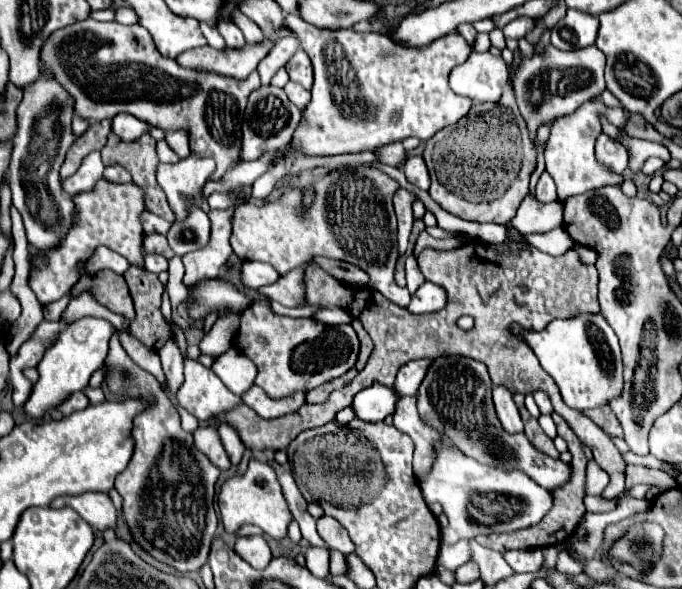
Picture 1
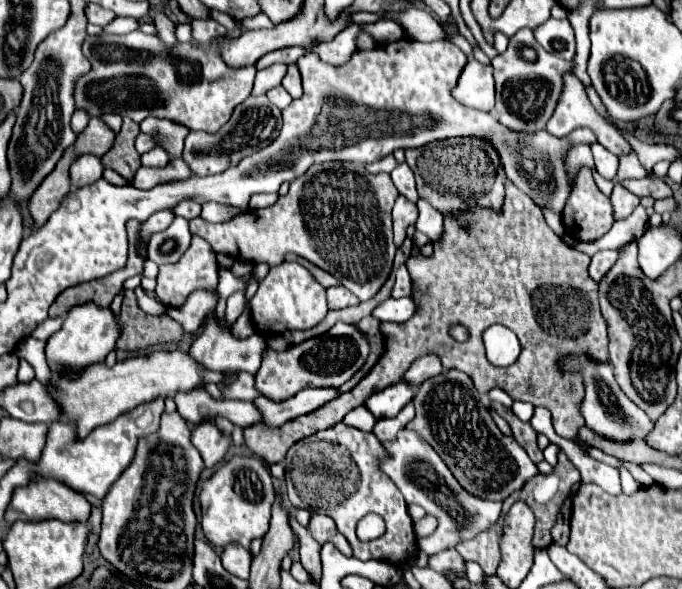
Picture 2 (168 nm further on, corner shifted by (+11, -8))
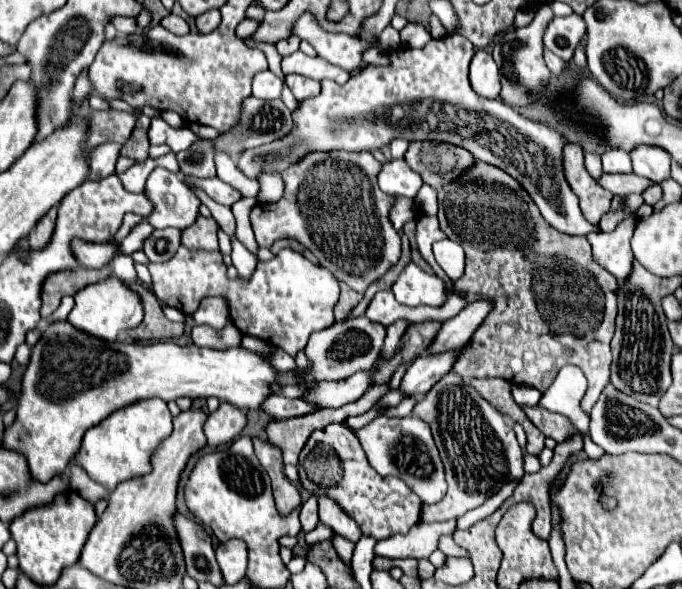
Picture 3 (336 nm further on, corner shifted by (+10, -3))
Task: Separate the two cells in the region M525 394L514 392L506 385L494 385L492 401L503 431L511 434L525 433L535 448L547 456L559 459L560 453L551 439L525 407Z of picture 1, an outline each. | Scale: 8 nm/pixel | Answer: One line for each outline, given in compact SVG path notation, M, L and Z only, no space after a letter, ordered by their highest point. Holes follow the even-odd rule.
M494 385L492 401L503 431L511 434L524 433L524 423L519 408L514 403L514 393L506 385Z
M515 392L514 393L514 403L519 408L521 418L524 423L524 433L527 435L527 439L531 441L531 444L534 444L535 448L547 456L559 459L560 453L555 446L554 439L551 439L538 423L538 419L533 418L531 414L527 411L525 407L525 394Z

